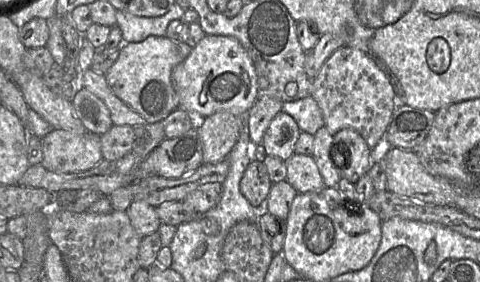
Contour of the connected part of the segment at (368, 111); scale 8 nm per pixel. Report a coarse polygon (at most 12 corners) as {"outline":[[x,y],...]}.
{"outline":[[344,46],[312,80],[324,127],[373,149],[397,105],[385,73]]}

